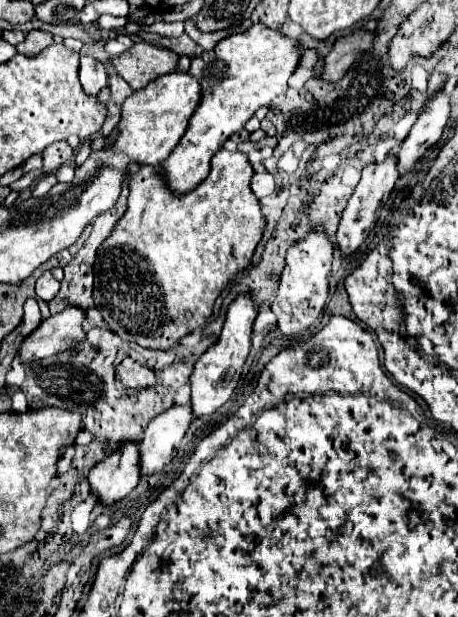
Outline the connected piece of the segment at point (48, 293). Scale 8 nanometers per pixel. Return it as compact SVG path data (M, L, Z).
M50 271L42 273L42 277L36 281L36 295L44 301L52 301L58 291L60 291L60 283L52 277Z

